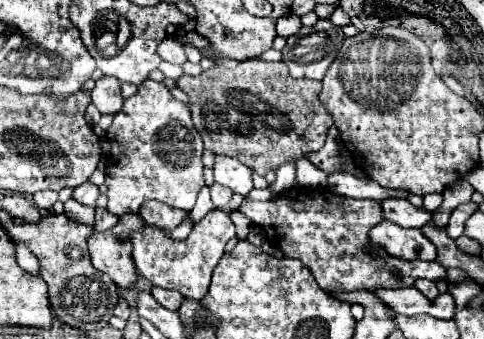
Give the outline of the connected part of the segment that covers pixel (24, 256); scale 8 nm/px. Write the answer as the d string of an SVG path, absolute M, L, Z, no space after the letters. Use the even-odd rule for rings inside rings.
M18 245L18 247L16 247L16 255L18 255L18 265L20 265L24 271L28 271L28 273L32 273L32 275L40 275L40 273L38 273L38 259L36 259L28 249L24 249L24 245Z

